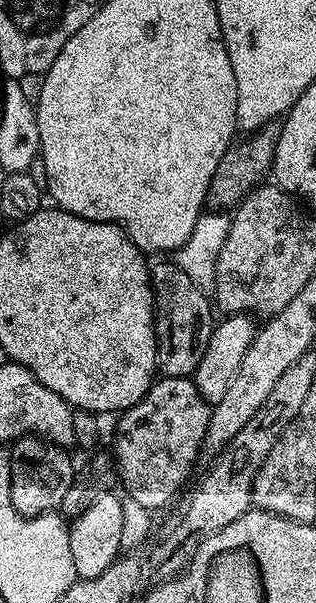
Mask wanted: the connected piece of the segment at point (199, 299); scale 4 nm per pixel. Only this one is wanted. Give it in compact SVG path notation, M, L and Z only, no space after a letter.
M169 260L169 262L153 262L151 266L151 281L153 284L153 330L157 334L157 368L158 371L166 378L188 378L195 372L195 368L199 368L199 360L203 360L203 352L207 352L207 340L211 340L211 332L215 325L214 307L211 305L211 298L209 298L206 291L199 285L195 284L195 280L191 280L191 276L187 276L187 272L183 272L183 268L179 268L176 261Z

